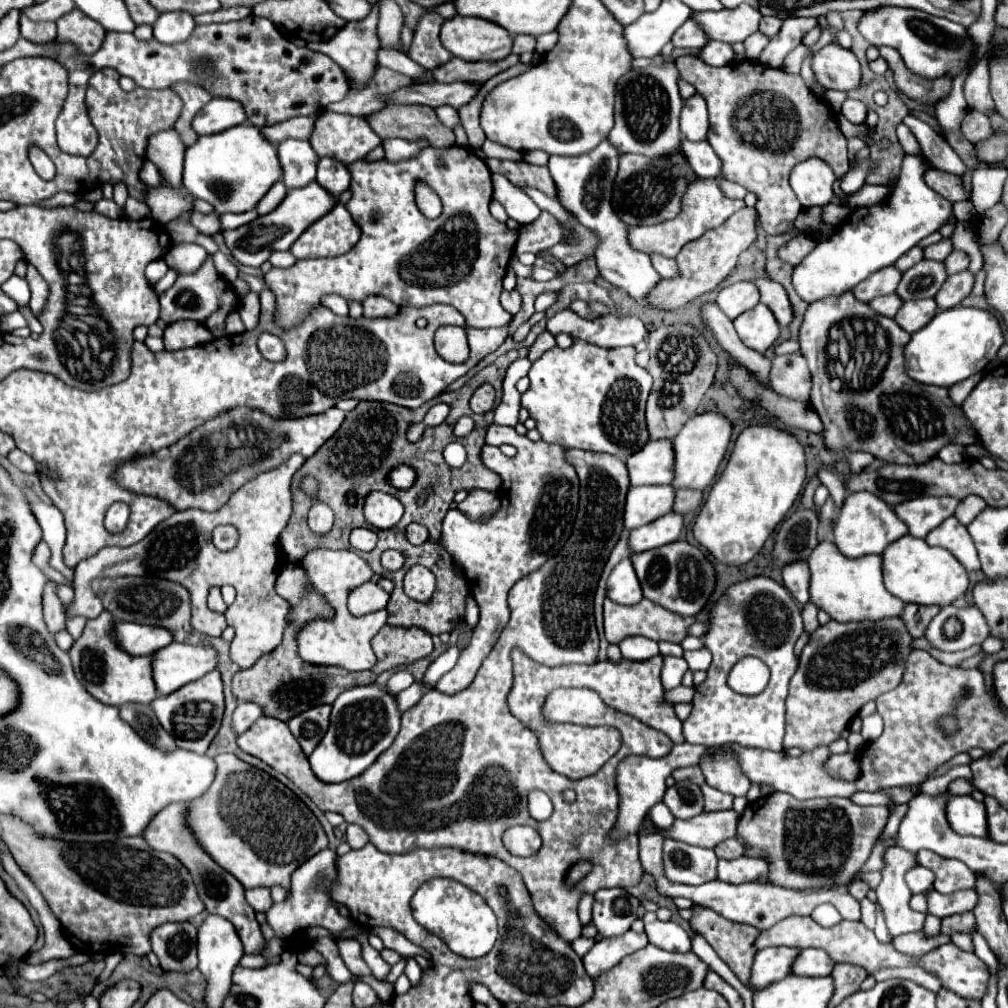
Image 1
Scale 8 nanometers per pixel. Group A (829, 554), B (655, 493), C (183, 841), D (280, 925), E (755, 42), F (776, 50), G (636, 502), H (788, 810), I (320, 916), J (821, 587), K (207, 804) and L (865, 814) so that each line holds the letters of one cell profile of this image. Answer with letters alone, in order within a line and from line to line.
A J
B G
C
D I
E
F
H L
K

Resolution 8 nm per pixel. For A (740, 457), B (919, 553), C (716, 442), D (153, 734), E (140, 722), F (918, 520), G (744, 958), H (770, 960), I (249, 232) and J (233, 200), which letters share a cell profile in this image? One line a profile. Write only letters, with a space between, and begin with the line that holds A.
A
B
C
D E
F
G
H
I
J

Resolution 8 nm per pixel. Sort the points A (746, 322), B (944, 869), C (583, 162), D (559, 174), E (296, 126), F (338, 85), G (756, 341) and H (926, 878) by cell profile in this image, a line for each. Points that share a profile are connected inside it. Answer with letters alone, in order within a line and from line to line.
A G
B
C D
E
F
H

